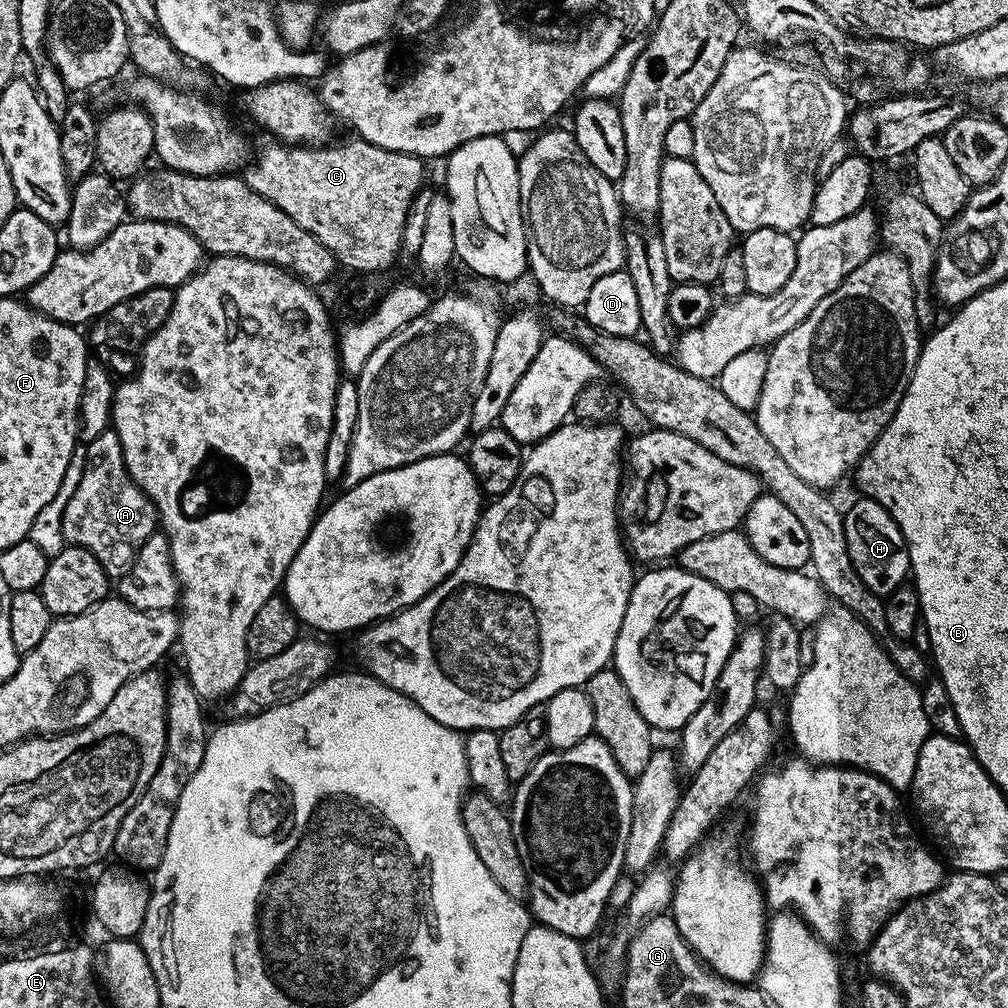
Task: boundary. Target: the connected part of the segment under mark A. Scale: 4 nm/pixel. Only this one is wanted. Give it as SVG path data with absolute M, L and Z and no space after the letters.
M114 430L98 434L98 438L87 441L86 466L82 470L82 482L78 490L70 494L66 510L62 514L62 534L69 545L90 550L109 577L119 578L128 571L139 554L140 547L157 531L158 517L152 499L132 481L132 475L124 461L124 451L120 436Z

